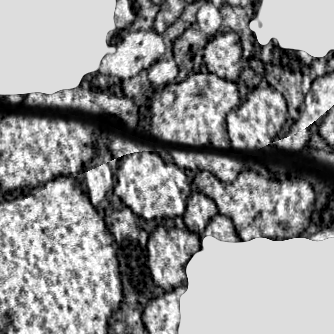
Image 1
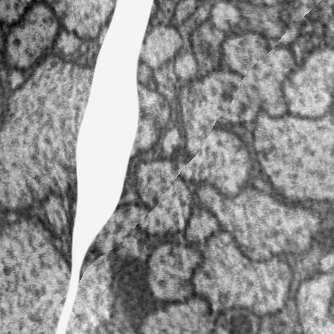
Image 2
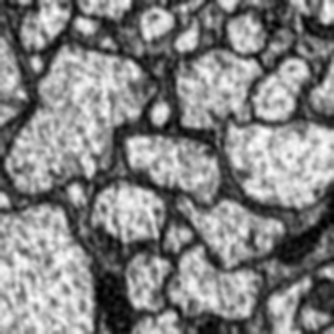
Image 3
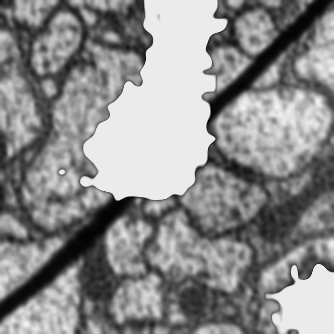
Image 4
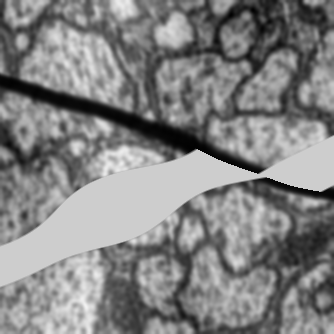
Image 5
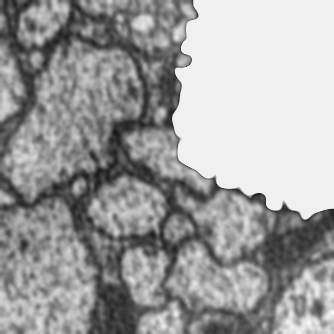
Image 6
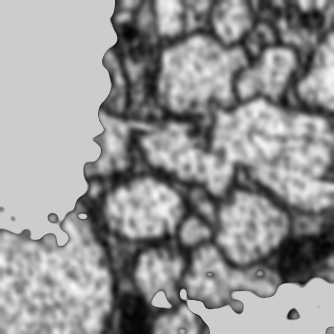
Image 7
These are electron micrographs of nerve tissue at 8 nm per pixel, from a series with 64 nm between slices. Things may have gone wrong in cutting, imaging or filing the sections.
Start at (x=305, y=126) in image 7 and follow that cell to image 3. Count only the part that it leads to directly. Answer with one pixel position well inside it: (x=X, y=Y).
(x=289, y=166)

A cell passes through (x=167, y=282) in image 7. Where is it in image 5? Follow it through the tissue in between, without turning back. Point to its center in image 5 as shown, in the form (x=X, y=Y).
(x=157, y=274)

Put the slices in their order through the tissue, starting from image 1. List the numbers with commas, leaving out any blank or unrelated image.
1, 2, 3, 4, 5, 6, 7

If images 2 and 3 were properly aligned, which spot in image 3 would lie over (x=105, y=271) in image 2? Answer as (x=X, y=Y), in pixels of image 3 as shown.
(x=88, y=286)

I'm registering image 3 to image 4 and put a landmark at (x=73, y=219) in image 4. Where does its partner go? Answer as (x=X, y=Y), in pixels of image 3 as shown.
(x=54, y=185)

